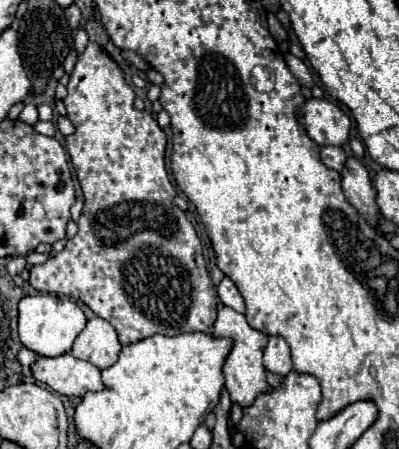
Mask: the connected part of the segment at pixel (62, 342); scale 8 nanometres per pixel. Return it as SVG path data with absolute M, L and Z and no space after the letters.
M39 293L39 295L25 295L19 301L19 339L21 343L43 357L57 357L69 353L75 337L83 331L87 317L83 309L67 299L57 297L53 293Z

